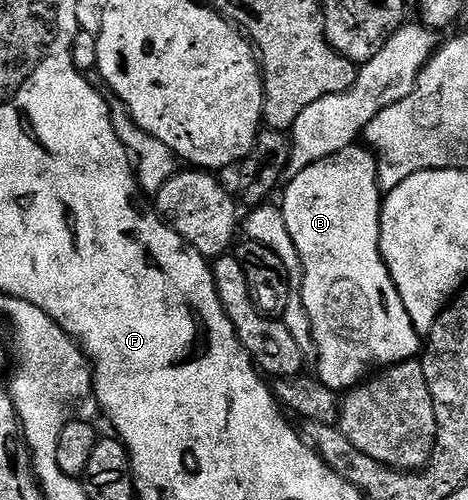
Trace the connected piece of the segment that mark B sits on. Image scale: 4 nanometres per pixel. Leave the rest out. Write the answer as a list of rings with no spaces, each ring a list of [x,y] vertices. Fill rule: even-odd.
[[[352,145],[346,147],[341,153],[330,155],[316,163],[310,163],[301,173],[290,176],[286,187],[282,192],[282,195],[284,195],[283,200],[281,200],[281,206],[285,217],[285,225],[289,225],[289,237],[293,237],[293,245],[297,245],[297,253],[301,257],[301,265],[303,266],[303,300],[305,301],[307,316],[311,322],[311,335],[315,338],[315,355],[317,360],[319,359],[318,379],[329,389],[333,389],[337,393],[343,393],[364,382],[368,376],[378,372],[380,369],[392,367],[395,363],[414,360],[421,351],[421,336],[418,329],[413,325],[413,321],[409,321],[409,313],[405,313],[405,305],[401,301],[399,290],[395,288],[395,283],[391,279],[389,269],[383,260],[383,254],[379,252],[379,238],[381,237],[379,226],[381,225],[384,200],[381,191],[379,195],[379,190],[381,190],[379,160],[375,158],[374,154],[366,146]]]

